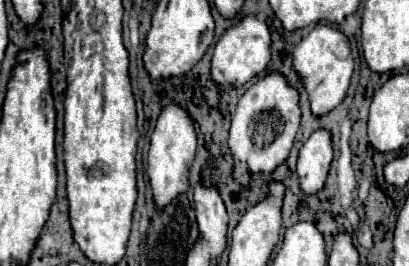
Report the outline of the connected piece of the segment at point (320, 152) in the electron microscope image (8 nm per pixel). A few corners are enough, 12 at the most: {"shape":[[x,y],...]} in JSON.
{"shape":[[313,132],[299,150],[299,188],[313,196],[333,160],[331,134]]}

